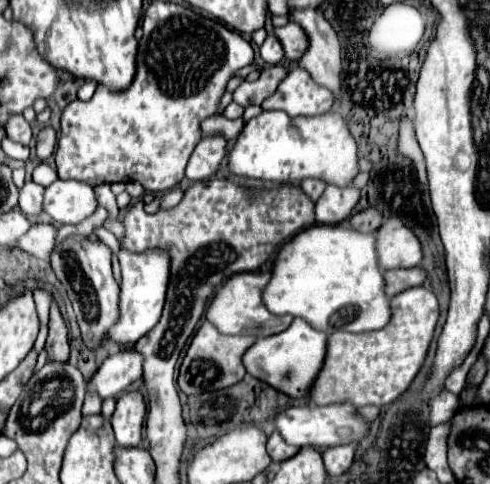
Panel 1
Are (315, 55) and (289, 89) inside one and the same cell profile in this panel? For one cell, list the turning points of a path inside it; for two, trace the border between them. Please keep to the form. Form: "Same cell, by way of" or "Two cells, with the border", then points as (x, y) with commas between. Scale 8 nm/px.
Two cells, with the border (295, 64), (309, 72), (314, 82), (327, 87), (337, 97)

